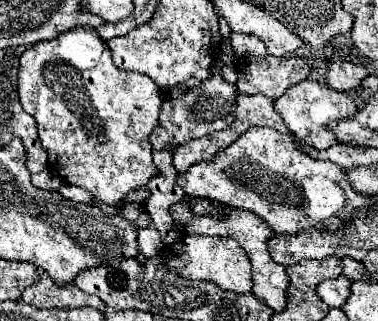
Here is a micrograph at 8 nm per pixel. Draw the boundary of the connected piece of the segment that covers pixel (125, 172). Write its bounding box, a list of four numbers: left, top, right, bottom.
[17,26,163,206]

